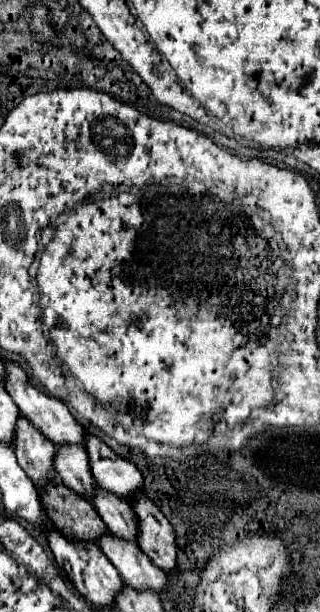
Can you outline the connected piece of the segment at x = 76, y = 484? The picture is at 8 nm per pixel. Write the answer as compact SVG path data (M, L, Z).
M57 448L57 474L67 488L93 502L97 482L93 480L85 448Z

